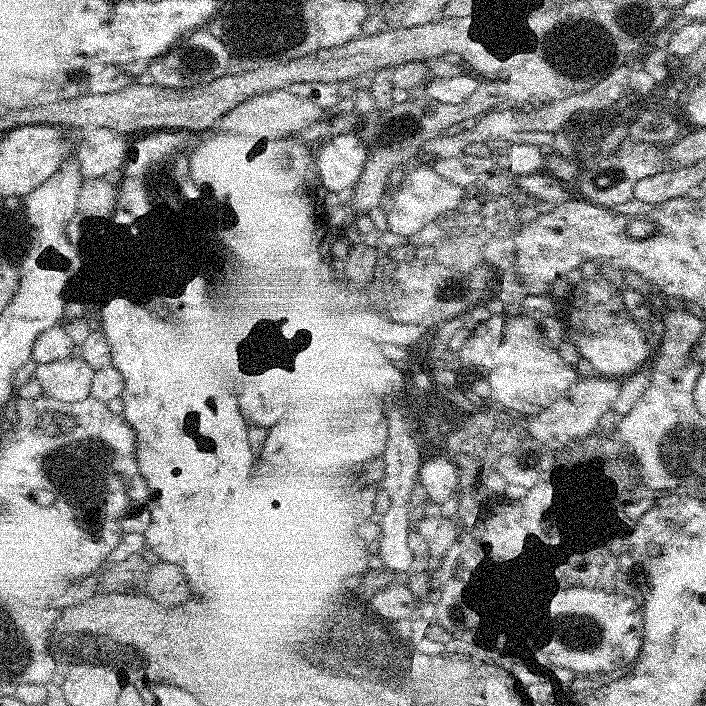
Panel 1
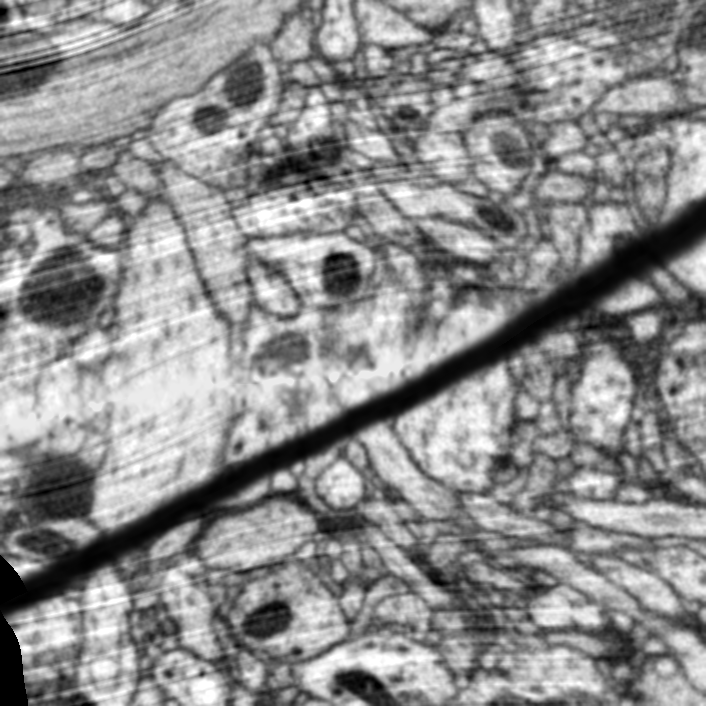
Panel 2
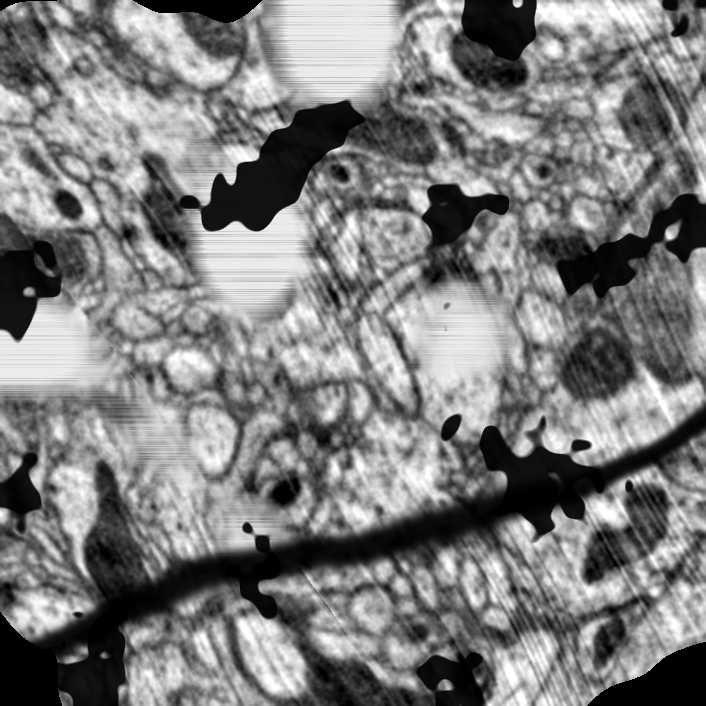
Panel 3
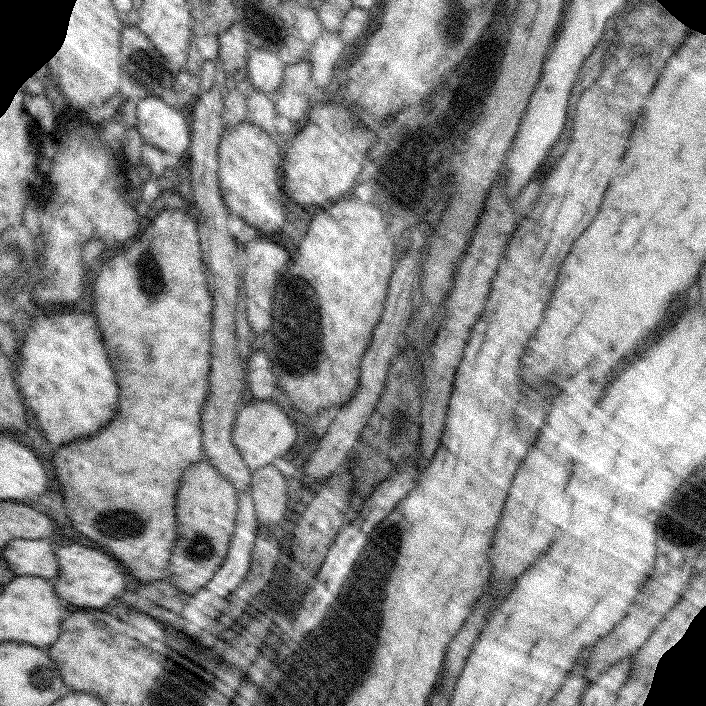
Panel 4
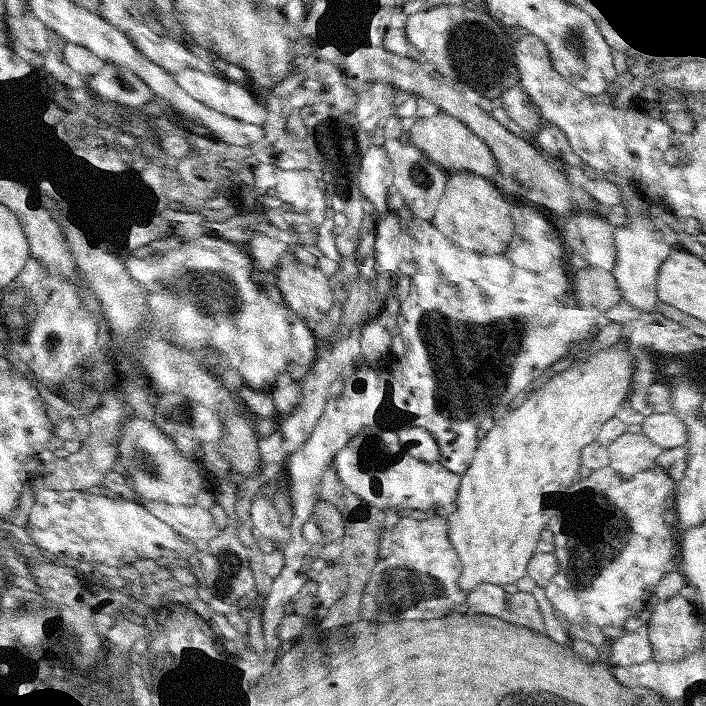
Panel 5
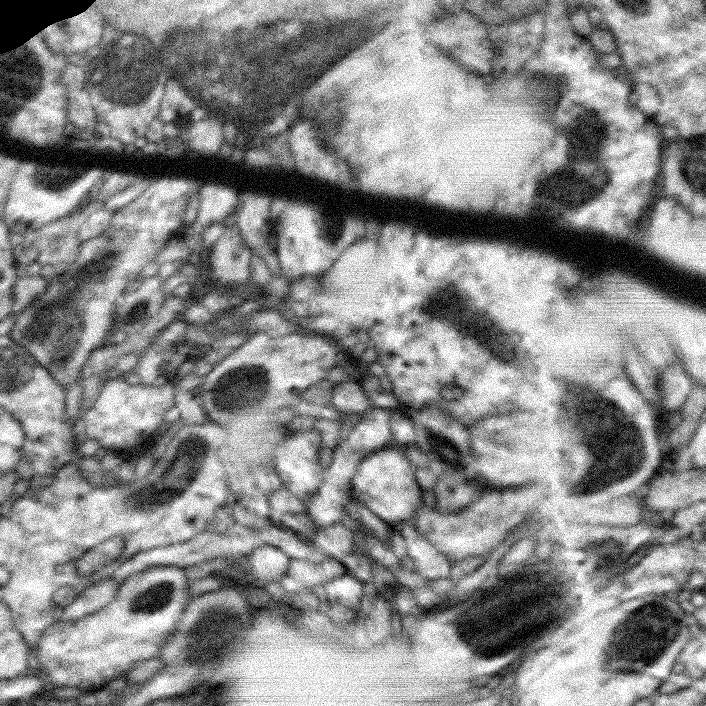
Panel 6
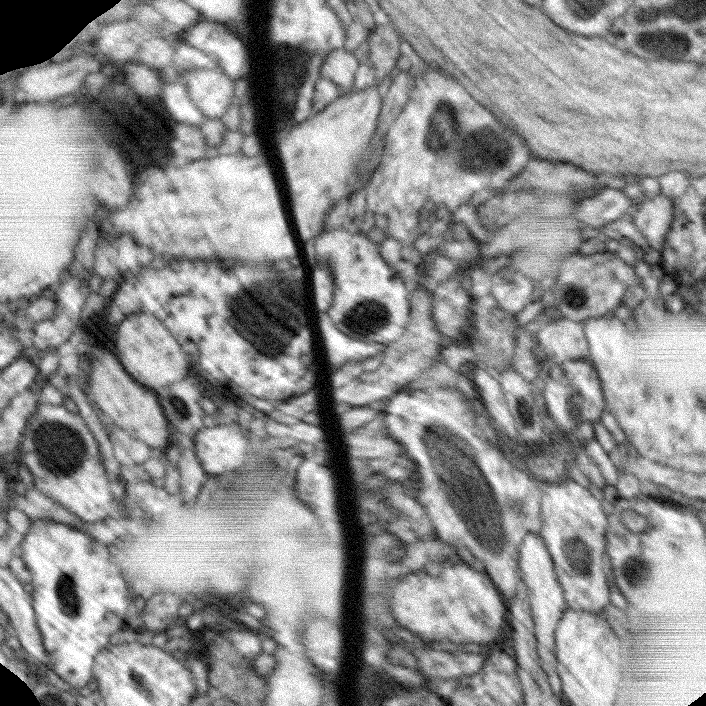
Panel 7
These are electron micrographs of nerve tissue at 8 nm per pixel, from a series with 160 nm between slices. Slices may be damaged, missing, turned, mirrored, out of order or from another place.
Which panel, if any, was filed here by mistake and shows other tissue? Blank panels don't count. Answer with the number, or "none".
4

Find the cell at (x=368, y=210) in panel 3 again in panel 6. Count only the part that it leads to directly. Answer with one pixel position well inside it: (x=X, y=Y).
(x=231, y=258)

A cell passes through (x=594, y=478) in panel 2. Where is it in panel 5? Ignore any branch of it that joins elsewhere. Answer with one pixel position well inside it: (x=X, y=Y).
(x=123, y=88)

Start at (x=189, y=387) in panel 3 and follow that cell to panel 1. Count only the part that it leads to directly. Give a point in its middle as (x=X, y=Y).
(x=419, y=200)

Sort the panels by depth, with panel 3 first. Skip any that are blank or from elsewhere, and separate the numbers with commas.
3, 6, 1, 5, 7, 2

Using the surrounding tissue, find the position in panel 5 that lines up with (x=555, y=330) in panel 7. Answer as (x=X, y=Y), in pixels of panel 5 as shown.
(x=222, y=524)

